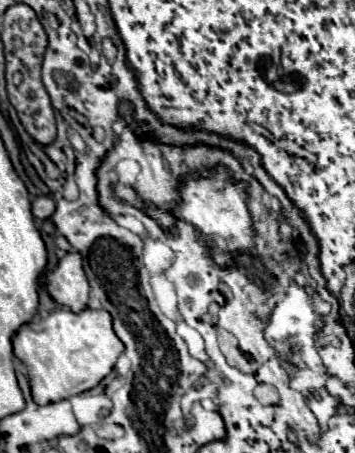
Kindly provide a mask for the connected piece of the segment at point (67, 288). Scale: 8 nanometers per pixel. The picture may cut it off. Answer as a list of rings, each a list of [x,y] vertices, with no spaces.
[[[67,253],[59,265],[47,275],[47,291],[49,295],[63,307],[79,313],[87,307],[89,301],[89,281],[83,271],[81,255]]]

